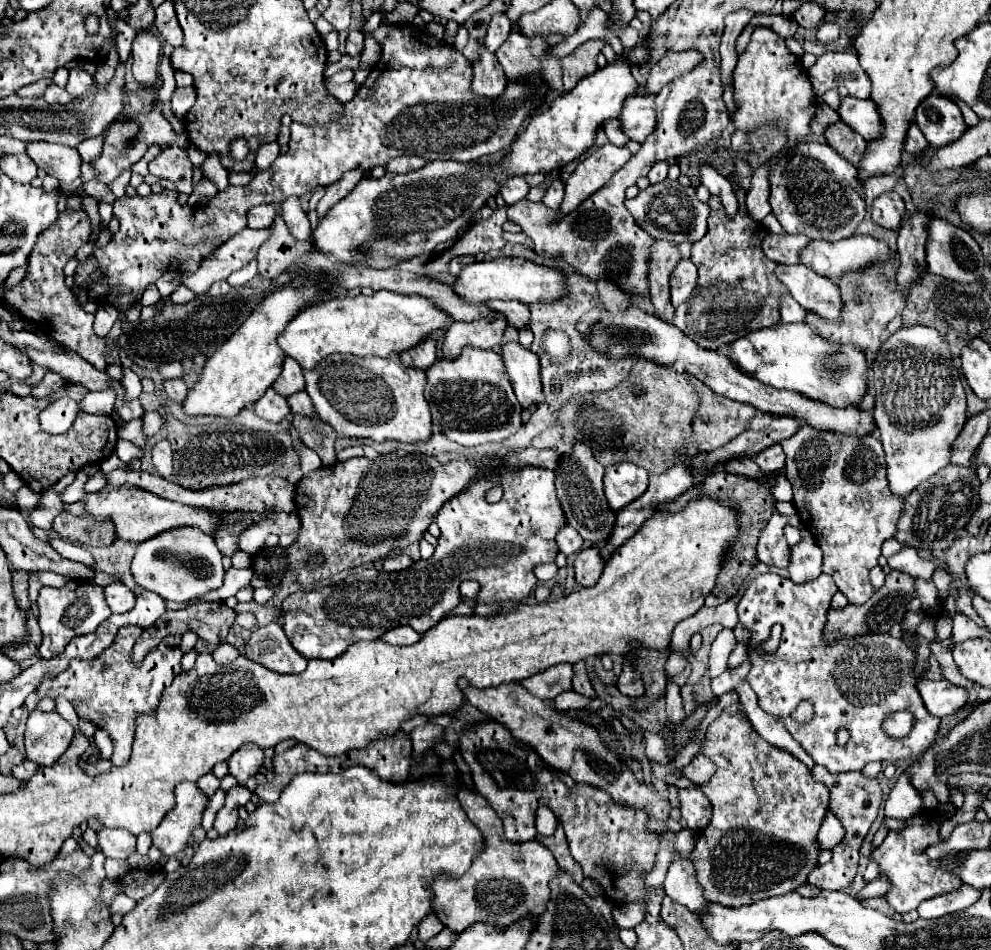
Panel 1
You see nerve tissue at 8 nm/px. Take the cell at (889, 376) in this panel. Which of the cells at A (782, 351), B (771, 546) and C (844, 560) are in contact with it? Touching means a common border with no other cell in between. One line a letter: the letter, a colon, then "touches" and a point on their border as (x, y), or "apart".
A: touches (869, 378)
B: apart
C: touches (885, 469)

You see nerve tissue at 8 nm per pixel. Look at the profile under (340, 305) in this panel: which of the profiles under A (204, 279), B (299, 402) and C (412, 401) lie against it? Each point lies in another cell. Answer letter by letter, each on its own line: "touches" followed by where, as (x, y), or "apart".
A: apart
B: apart
C: touches (350, 354)

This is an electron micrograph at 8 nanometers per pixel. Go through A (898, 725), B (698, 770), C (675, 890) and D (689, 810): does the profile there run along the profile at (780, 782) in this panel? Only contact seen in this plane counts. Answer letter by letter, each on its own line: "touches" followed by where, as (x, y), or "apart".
A: apart
B: touches (713, 765)
C: touches (696, 880)
D: touches (711, 809)

